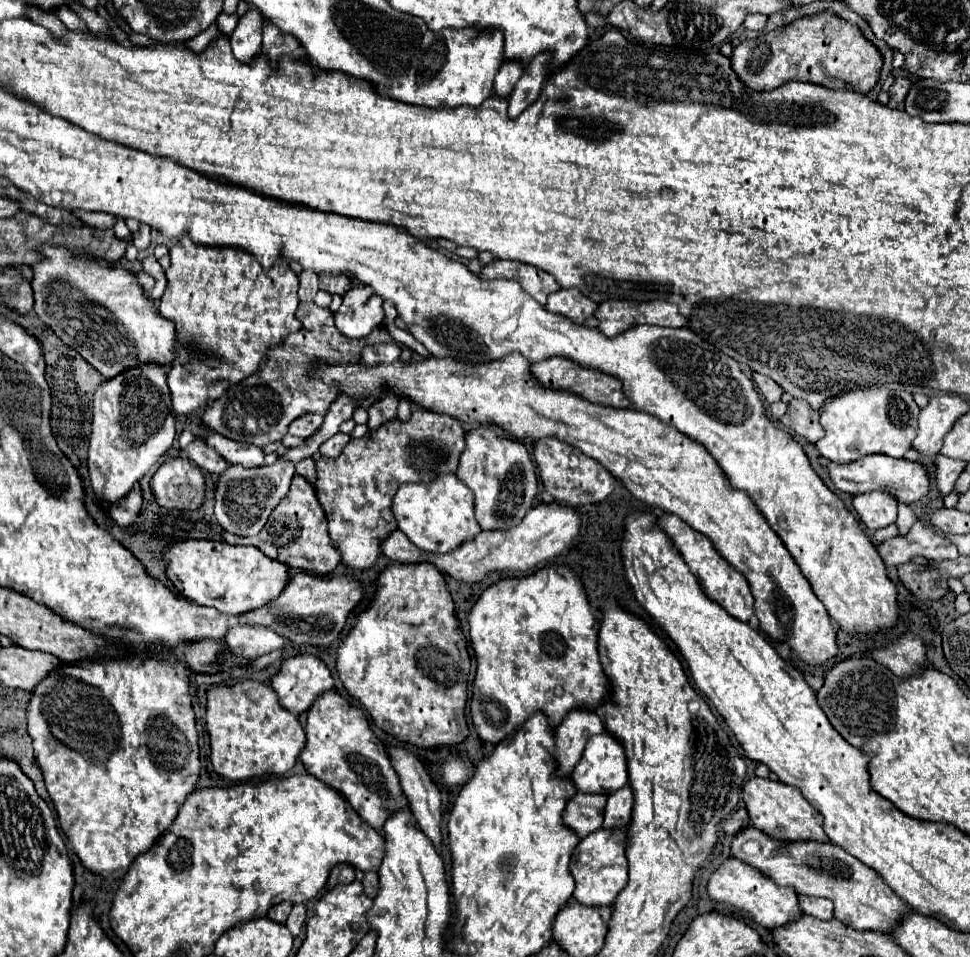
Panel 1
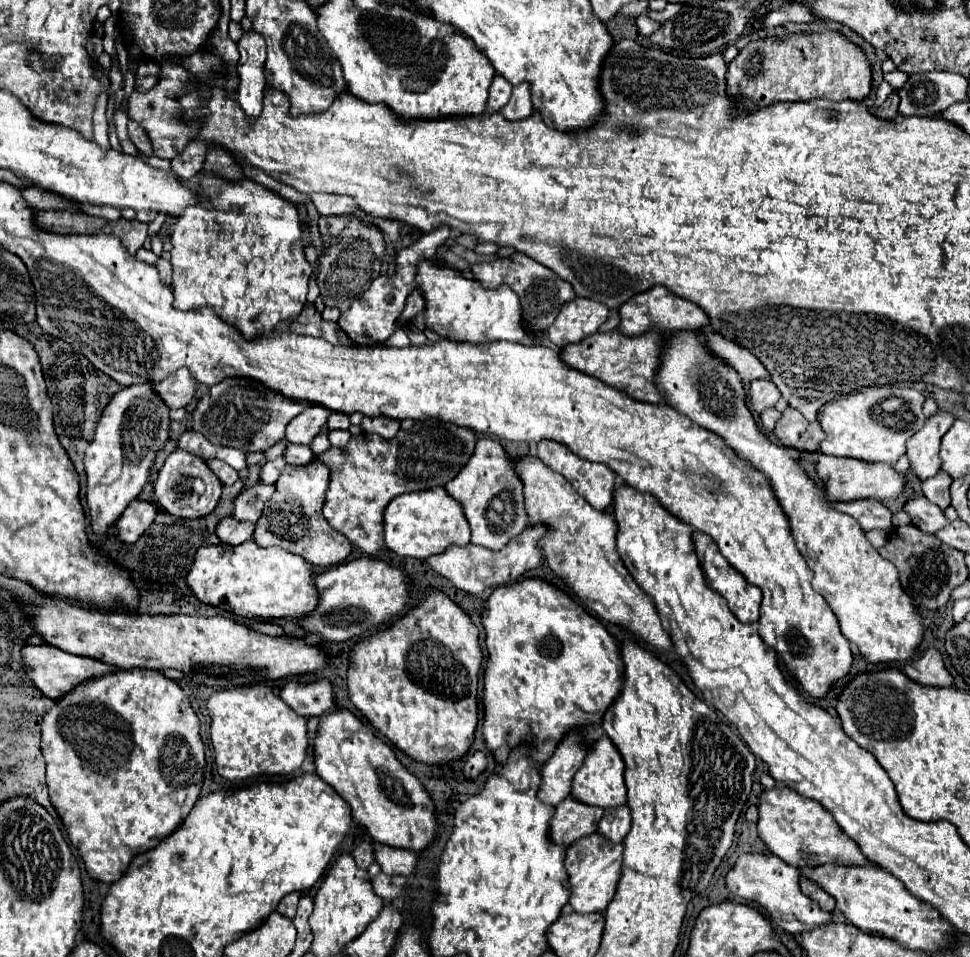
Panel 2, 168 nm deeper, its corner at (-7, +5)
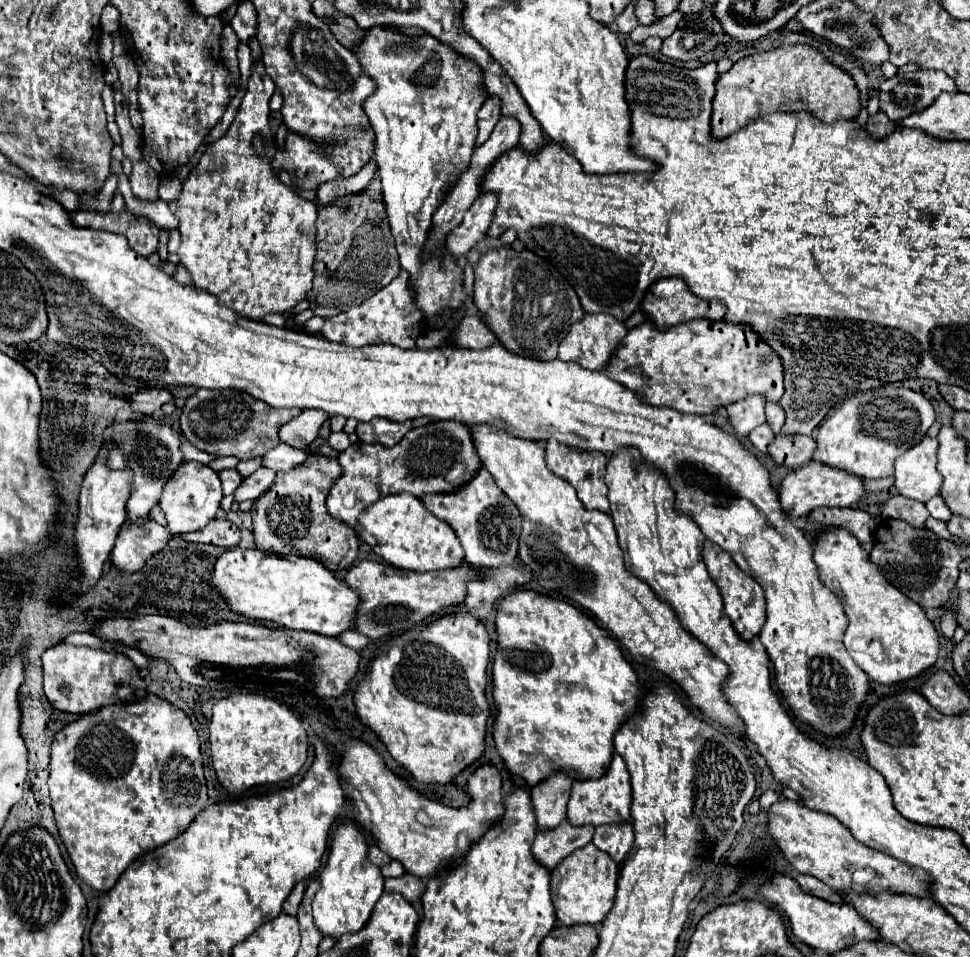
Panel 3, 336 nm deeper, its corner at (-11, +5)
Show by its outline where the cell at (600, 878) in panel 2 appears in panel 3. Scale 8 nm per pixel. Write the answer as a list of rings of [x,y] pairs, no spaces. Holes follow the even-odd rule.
[[[592,843],[570,853],[562,863],[552,869],[550,879],[550,895],[556,907],[556,919],[562,925],[596,925],[614,905],[616,895],[616,879],[618,865],[614,865],[612,857],[598,851]]]

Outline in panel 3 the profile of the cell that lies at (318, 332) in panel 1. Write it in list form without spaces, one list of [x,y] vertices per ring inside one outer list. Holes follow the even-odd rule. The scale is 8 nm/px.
[[[198,389],[186,399],[180,415],[180,431],[200,451],[206,451],[214,457],[232,455],[240,461],[246,461],[262,457],[266,449],[272,449],[276,443],[280,443],[278,429],[298,413],[300,409],[274,409],[270,405],[262,405],[260,401],[254,401],[254,397],[238,391]]]

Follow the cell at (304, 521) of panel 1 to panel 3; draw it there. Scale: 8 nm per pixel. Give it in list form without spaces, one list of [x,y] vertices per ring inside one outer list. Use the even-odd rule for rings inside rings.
[[[320,453],[286,473],[276,473],[274,485],[252,507],[256,549],[274,555],[312,557],[330,571],[350,569],[358,555],[358,537],[350,525],[334,519],[326,509],[326,495],[340,475],[340,463]]]

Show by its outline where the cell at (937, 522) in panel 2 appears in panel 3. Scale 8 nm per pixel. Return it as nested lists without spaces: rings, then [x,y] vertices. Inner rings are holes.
[[[894,495],[888,501],[882,503],[882,513],[884,519],[902,519],[906,523],[910,523],[912,527],[924,527],[926,519],[930,517],[930,513],[926,513],[926,505],[918,503],[918,501],[910,501],[908,497],[902,495]]]

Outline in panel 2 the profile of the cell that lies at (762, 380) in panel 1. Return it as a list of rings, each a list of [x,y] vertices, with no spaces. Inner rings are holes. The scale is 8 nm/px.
[[[758,379],[748,385],[748,397],[750,397],[750,409],[754,409],[754,413],[760,413],[766,407],[774,407],[782,397],[782,393],[778,391],[772,379]]]

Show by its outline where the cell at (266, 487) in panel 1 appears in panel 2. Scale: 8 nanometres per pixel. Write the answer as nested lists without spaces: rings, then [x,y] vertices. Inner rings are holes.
[[[256,481],[254,485],[244,487],[232,501],[234,503],[234,517],[238,521],[256,523],[264,511],[264,505],[274,495],[274,491],[276,491],[276,485],[264,483],[264,481]]]

